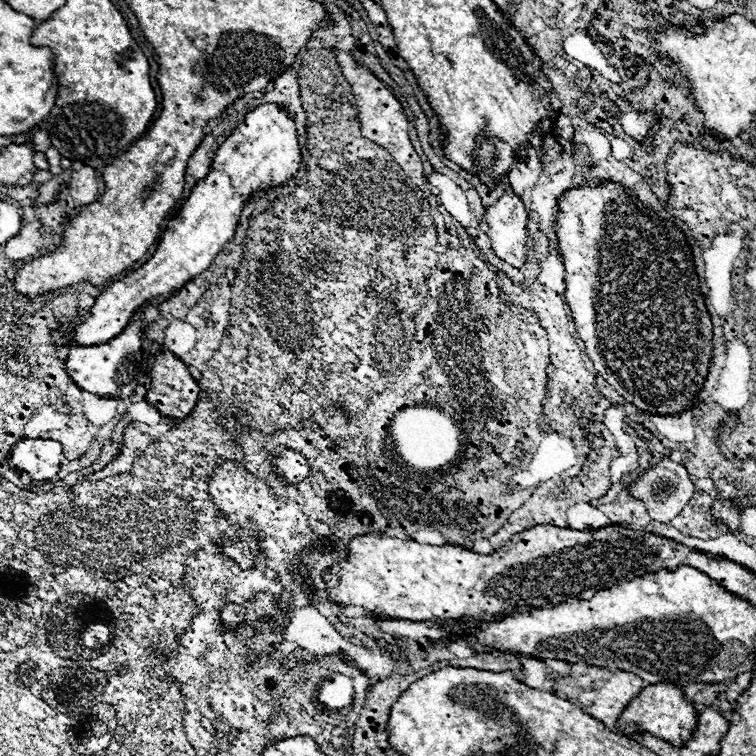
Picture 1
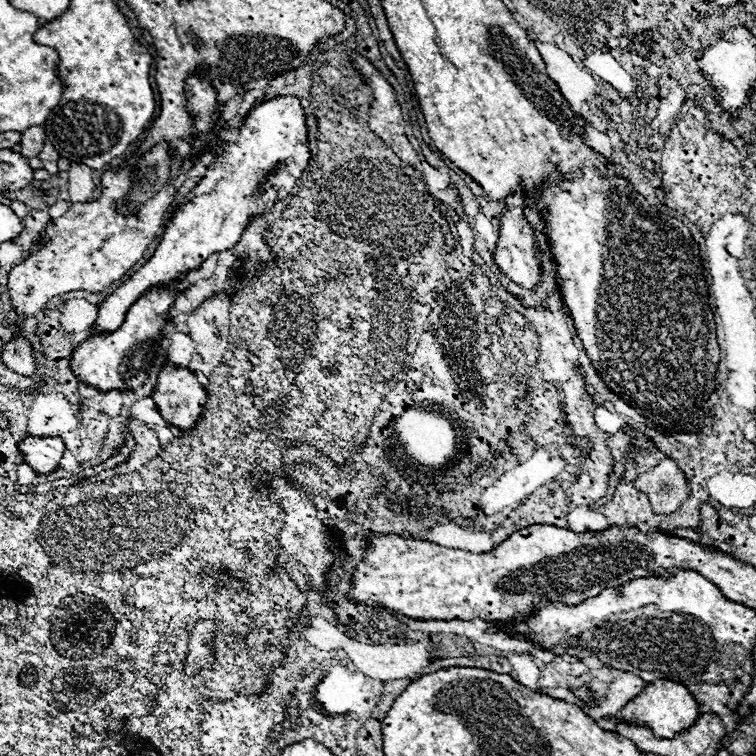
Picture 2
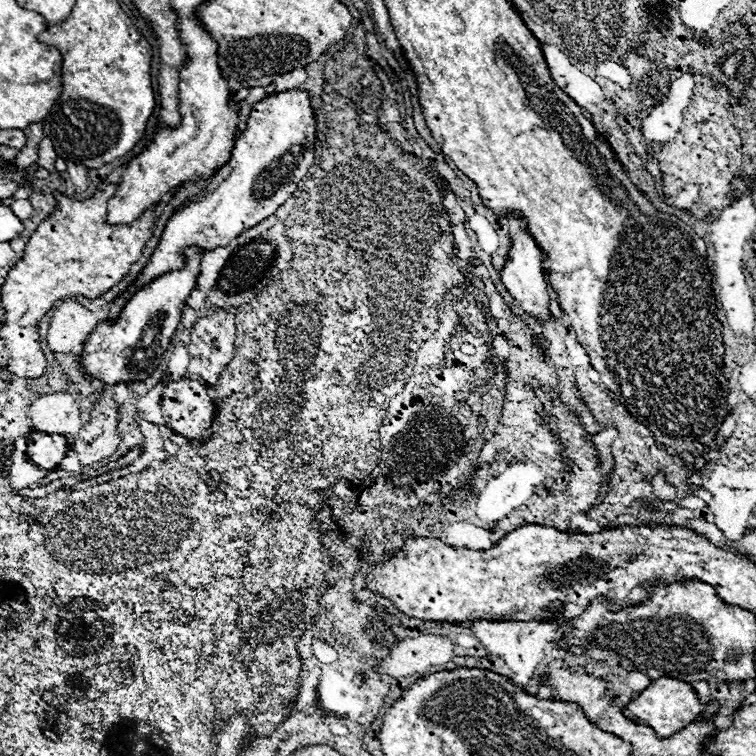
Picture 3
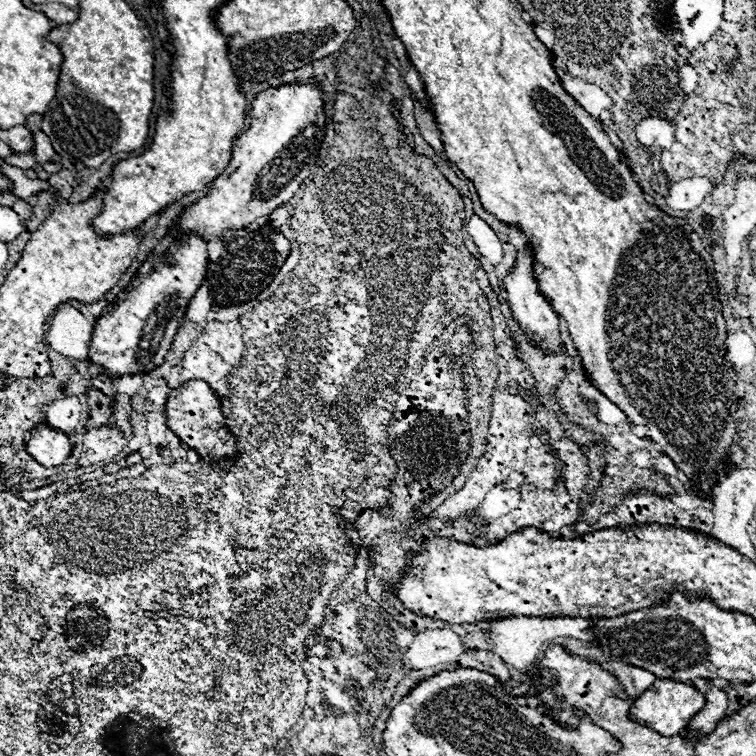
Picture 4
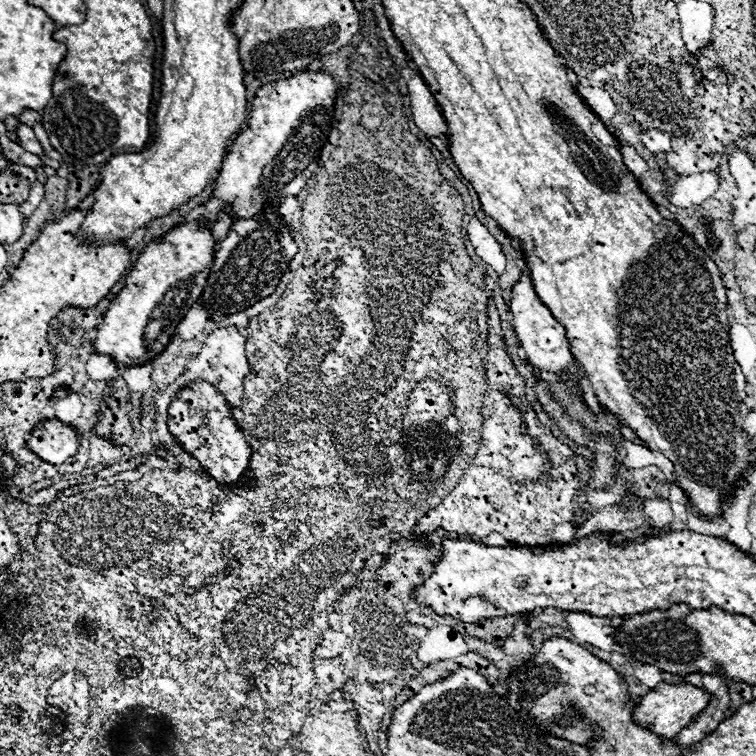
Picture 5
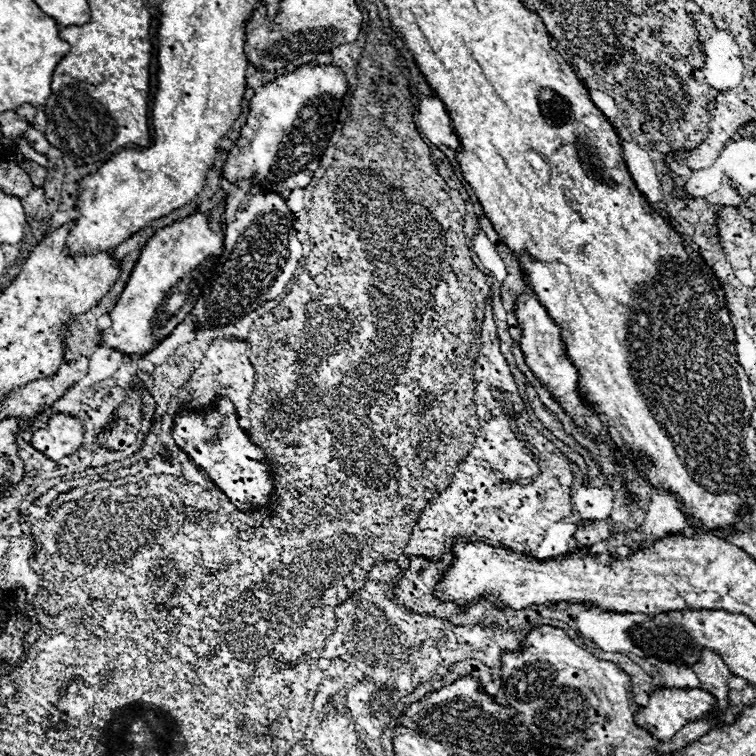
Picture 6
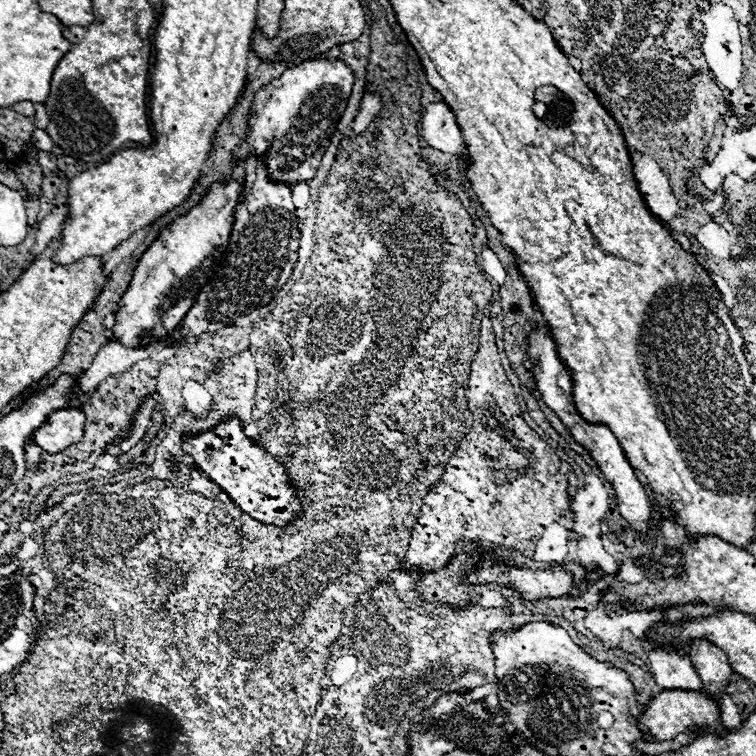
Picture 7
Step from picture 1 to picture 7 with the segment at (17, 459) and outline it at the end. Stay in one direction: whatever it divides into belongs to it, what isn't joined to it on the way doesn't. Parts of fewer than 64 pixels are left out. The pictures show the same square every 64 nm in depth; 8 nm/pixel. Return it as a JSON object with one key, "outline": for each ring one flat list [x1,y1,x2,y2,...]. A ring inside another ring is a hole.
{"outline":[[78,408,56,410,48,414,48,420,32,434,32,440,48,452,60,452,66,446,82,440,84,420,86,416]]}

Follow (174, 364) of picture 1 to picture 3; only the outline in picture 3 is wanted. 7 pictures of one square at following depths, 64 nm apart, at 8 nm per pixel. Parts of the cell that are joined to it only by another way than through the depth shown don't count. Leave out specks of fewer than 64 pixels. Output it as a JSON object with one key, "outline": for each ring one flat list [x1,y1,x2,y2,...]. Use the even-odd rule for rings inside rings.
{"outline":[[192,378,164,382,162,418,186,440,202,440,214,422,214,414,216,408,204,382]]}

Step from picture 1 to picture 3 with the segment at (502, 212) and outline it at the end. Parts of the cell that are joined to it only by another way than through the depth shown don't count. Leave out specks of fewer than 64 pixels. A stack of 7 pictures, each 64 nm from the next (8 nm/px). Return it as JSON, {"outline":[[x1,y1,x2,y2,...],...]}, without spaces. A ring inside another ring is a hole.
{"outline":[[520,230,512,238,510,260,506,262,500,276,502,276,504,286,512,294,514,302,524,310,524,314,528,314,530,318,542,318,542,320,546,320,550,316,550,296,546,292,546,280,544,280,544,272,542,272,542,252,536,248,528,230]]}

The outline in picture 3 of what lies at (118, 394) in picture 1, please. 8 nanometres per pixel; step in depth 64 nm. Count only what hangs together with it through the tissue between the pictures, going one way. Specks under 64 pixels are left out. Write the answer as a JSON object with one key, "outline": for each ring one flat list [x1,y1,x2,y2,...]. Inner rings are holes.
{"outline":[[196,246,186,248,184,266,180,270,172,270,144,284,144,288,132,294,132,298,128,300,128,304,122,308,120,316,114,322,108,320,98,322,94,332,88,336,80,356,80,364,86,374,90,374,96,380,102,380,104,384,122,380,140,382,146,380,158,368,180,324,186,300,196,286,202,254,204,252,200,252,200,248]]}

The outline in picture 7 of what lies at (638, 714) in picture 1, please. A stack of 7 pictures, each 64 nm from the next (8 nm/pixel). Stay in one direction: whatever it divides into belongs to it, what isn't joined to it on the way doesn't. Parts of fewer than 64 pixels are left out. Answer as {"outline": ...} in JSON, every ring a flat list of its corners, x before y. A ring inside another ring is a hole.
{"outline":[[662,690,660,694,656,694,650,700,648,710,638,720,638,728,642,730,646,742,672,740,678,734,692,730,692,726,702,728,706,734,718,734,720,736,726,732,722,718,720,718,718,704,714,700,702,696,700,692,694,692,694,690]]}

